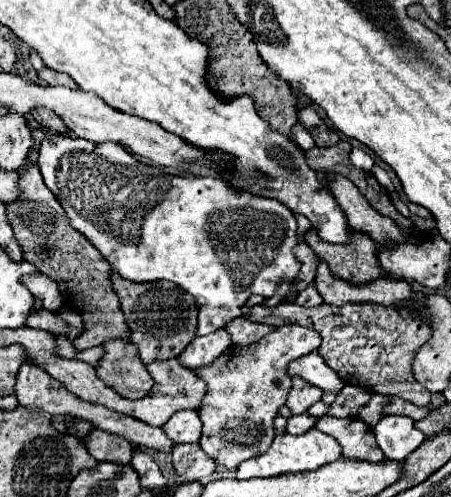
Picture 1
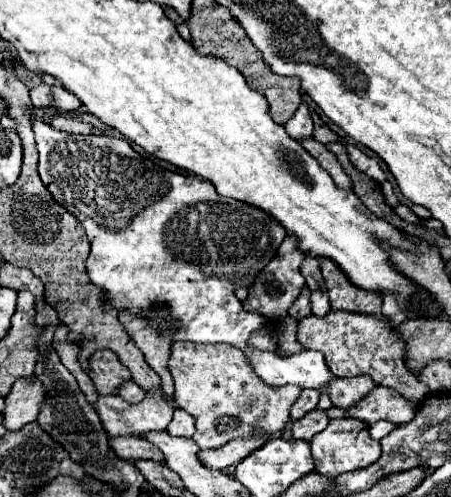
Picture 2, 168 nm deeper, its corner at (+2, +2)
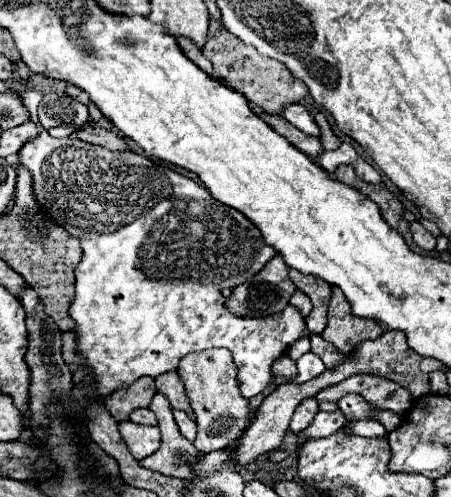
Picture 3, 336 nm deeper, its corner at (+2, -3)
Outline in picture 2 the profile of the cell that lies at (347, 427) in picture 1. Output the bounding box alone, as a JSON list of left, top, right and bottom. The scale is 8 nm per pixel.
[311,417,381,475]

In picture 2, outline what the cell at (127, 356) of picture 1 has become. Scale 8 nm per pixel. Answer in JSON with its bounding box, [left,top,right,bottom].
[119,381,145,403]

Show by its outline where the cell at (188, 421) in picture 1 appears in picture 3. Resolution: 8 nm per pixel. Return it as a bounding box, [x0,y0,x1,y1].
[173,410,197,440]

